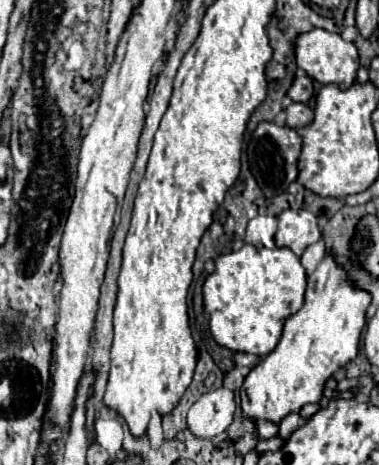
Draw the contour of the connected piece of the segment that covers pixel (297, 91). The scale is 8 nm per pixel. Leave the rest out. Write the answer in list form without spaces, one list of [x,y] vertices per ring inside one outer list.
[[[296,77],[292,87],[288,89],[288,97],[298,103],[308,103],[312,97],[312,79],[310,77]]]

